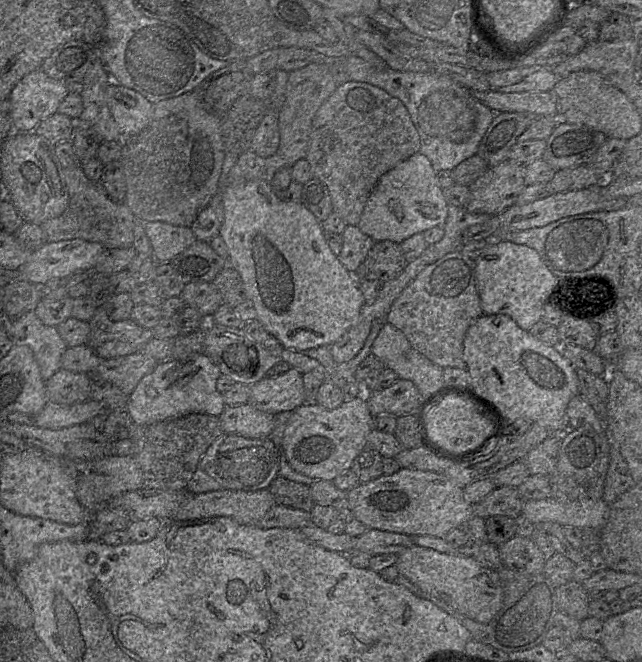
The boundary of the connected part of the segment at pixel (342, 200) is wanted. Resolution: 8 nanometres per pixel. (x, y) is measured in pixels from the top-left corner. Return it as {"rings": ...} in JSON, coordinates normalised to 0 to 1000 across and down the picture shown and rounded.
{"rings":[[[544,122],[530,127],[495,165],[486,184],[486,199],[483,205],[478,236],[475,240],[478,240],[483,248],[488,269],[498,272],[509,282],[517,301],[519,320],[533,329],[540,340],[556,341],[569,308],[592,267],[612,255],[620,246],[636,240],[639,236],[648,231],[653,231],[653,228],[654,207],[631,159],[618,148],[607,145],[593,133],[567,124]]]}

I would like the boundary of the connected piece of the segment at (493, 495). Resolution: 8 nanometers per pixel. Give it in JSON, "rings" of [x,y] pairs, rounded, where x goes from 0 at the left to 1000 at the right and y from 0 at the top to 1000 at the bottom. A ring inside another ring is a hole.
{"rings":[[[773,734],[754,754],[738,761],[738,778],[752,782],[769,778],[804,782],[813,775],[815,760],[805,736]]]}

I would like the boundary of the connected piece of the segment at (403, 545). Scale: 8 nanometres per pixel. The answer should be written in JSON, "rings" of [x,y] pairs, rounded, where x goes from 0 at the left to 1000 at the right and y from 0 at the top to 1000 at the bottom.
{"rings":[[[573,799],[555,813],[555,834],[576,838],[623,837],[643,823],[643,810],[589,799]]]}

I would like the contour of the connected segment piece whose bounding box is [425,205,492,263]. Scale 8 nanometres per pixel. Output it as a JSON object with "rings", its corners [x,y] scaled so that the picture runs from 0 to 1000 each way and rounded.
{"rings":[[[698,310],[698,325],[692,338],[690,360],[667,370],[662,384],[668,387],[668,397],[676,397],[690,387],[715,379],[721,370],[721,352],[735,340],[752,338],[766,326],[731,320],[726,313]]]}

